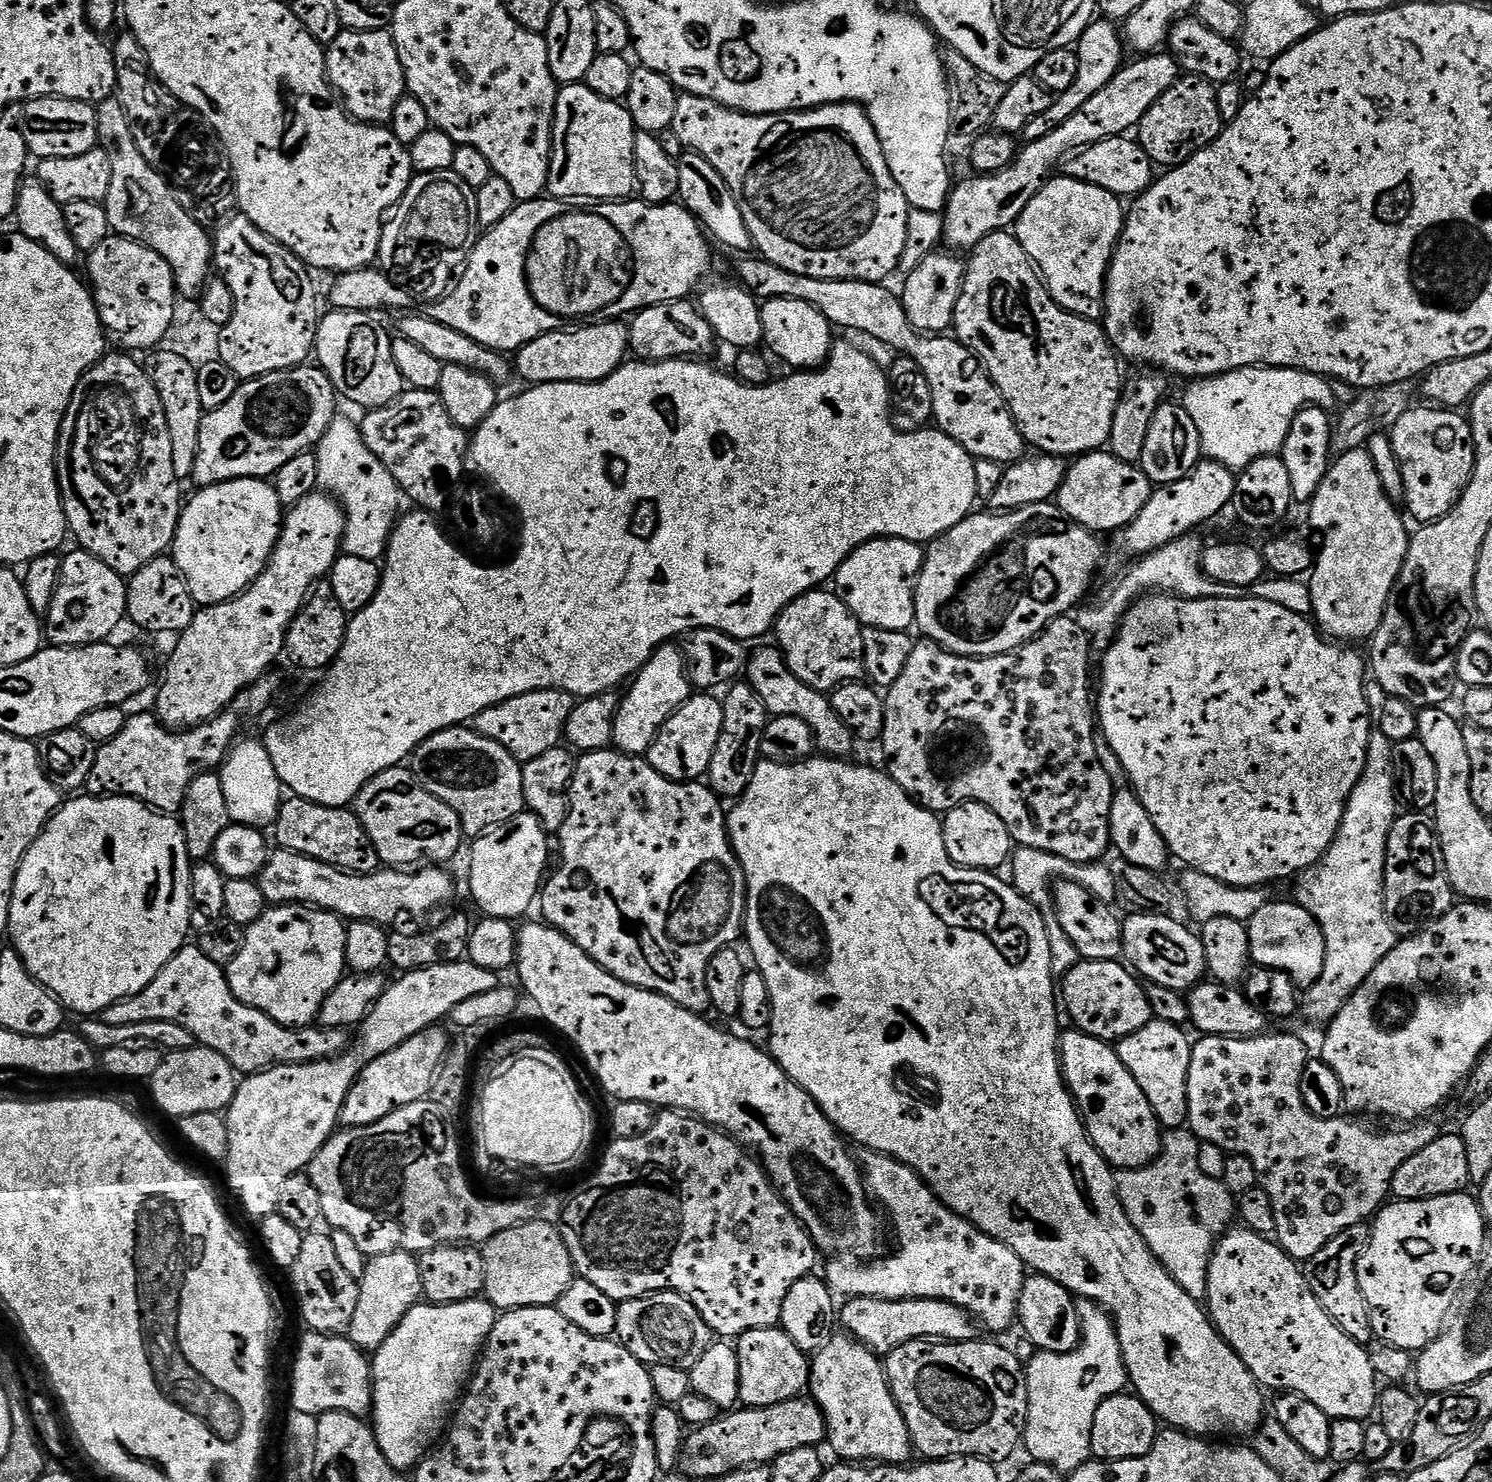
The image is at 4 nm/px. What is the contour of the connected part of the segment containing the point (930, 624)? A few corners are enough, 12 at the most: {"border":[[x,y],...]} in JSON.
{"border":[[1055,503],[927,545],[923,635],[1022,647],[1085,599],[1101,537]]}

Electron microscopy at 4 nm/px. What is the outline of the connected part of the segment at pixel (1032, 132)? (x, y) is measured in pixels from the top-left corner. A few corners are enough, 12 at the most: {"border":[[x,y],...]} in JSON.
{"border":[[1093,19],[1074,51],[1078,74],[1025,141],[1046,138],[1126,63],[1121,29]]}

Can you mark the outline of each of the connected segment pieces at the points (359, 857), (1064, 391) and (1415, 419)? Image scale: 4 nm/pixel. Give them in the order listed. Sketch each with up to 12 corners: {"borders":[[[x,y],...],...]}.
{"borders":[[[288,798],[281,849],[363,874],[381,867],[355,811]],[[1011,231],[971,249],[954,335],[1037,453],[1103,449],[1103,323],[1056,305]],[[1413,406],[1390,435],[1407,515],[1446,515],[1472,477],[1472,425]]]}

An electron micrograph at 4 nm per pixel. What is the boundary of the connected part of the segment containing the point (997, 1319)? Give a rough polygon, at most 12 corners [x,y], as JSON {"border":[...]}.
{"border":[[865,1151],[900,1249],[832,1262],[848,1298],[945,1300],[1017,1323],[1026,1266],[910,1166]]}

